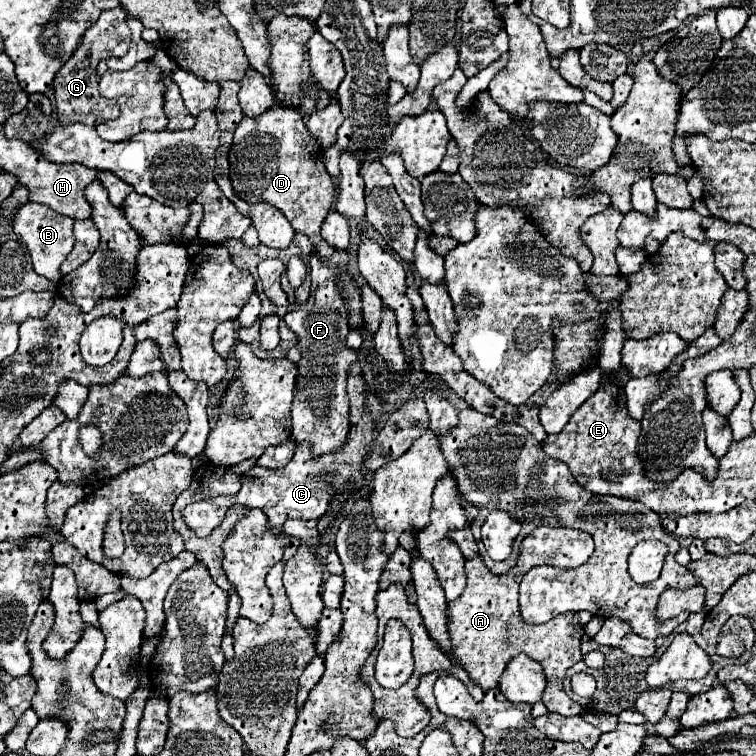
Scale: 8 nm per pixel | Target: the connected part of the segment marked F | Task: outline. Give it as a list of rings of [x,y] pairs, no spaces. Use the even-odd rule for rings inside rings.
[[[334,251],[332,257],[322,259],[318,253],[310,255],[310,279],[312,291],[306,303],[284,317],[286,325],[298,337],[298,349],[302,359],[298,363],[298,379],[292,401],[292,437],[296,443],[308,441],[312,455],[320,457],[336,453],[344,447],[350,431],[350,407],[346,397],[346,377],[350,367],[358,361],[358,351],[346,347],[346,335],[350,331],[346,299],[338,291],[336,279],[350,261],[348,251]]]

